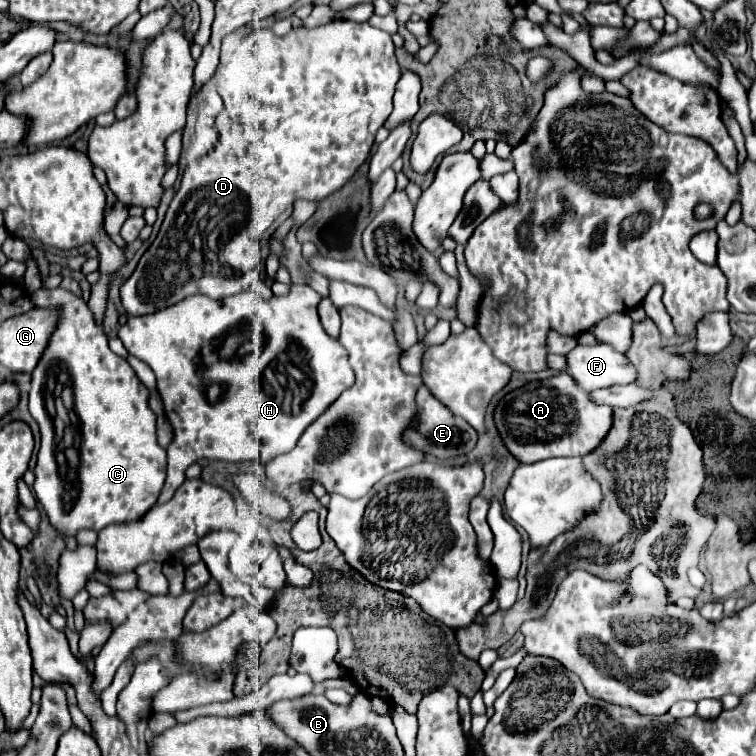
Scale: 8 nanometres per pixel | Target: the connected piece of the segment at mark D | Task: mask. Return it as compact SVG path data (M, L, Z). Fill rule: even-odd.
M334 20L334 22L330 22L326 26L318 26L318 28L292 30L284 38L274 36L272 30L268 30L268 28L254 30L240 44L240 48L232 56L232 62L218 76L218 92L224 100L224 112L216 118L216 128L218 128L218 134L220 134L216 148L208 156L200 158L196 164L186 166L180 190L172 198L172 204L166 212L166 218L162 222L158 238L152 242L152 246L140 258L138 268L134 270L134 274L120 288L120 298L122 298L122 304L124 304L126 312L130 316L154 314L162 308L178 304L180 300L184 300L186 296L192 296L192 294L204 294L212 300L222 300L222 298L228 298L228 296L234 296L234 294L240 294L244 290L248 290L250 284L254 280L258 280L258 268L260 268L258 238L260 238L260 234L264 234L264 226L260 226L258 222L276 220L282 212L290 212L292 204L298 198L320 202L322 198L326 198L326 194L332 194L334 190L340 190L352 178L352 174L358 170L358 166L362 166L362 162L366 162L378 128L384 124L384 120L392 112L392 96L394 96L394 88L396 88L400 76L402 76L402 70L396 62L394 44L392 44L390 34L370 26L368 22L358 24L358 22L350 22L350 20Z

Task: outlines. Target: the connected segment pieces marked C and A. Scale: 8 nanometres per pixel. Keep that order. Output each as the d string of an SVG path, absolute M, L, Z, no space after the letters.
M38 290L38 292L32 294L32 298L34 298L36 306L50 306L50 308L60 306L62 308L62 320L58 324L58 330L52 334L50 346L46 348L42 360L38 362L36 370L32 372L30 414L38 422L40 436L42 436L42 444L40 444L40 452L38 452L38 462L36 462L36 468L34 468L34 474L36 474L36 482L34 482L36 498L40 500L42 508L46 510L46 514L50 518L50 524L54 526L54 530L58 532L60 538L68 538L68 536L74 538L84 528L98 532L104 526L114 524L114 522L134 522L134 520L142 518L154 506L154 502L158 500L158 494L160 494L160 490L164 486L164 480L166 480L166 450L160 448L158 442L156 442L156 416L148 408L148 390L138 380L138 376L134 374L130 364L124 358L116 356L108 348L108 340L106 340L104 330L98 330L98 326L94 326L94 318L90 314L90 308L88 308L88 304L82 298L78 298L78 296L74 296L74 294L66 292L66 290Z
M566 372L540 382L528 382L504 396L496 410L496 426L508 450L522 464L554 456L586 456L594 452L612 428L612 408L598 406Z

